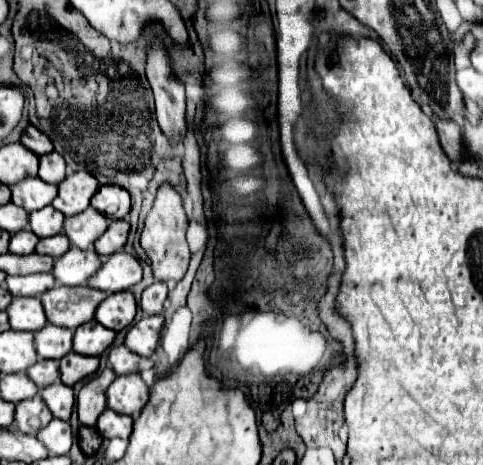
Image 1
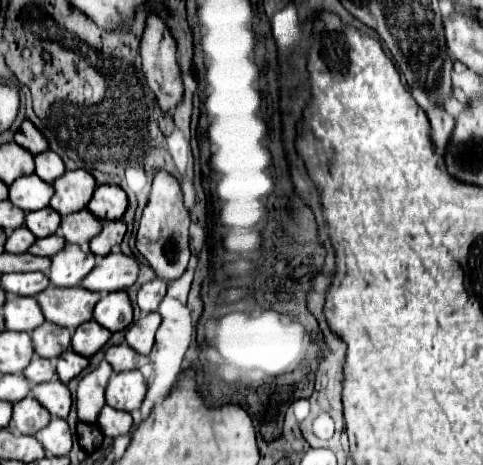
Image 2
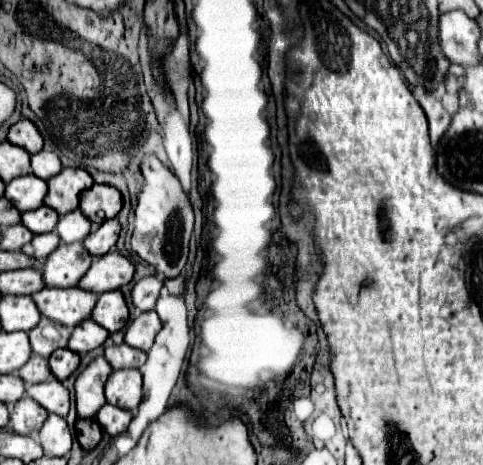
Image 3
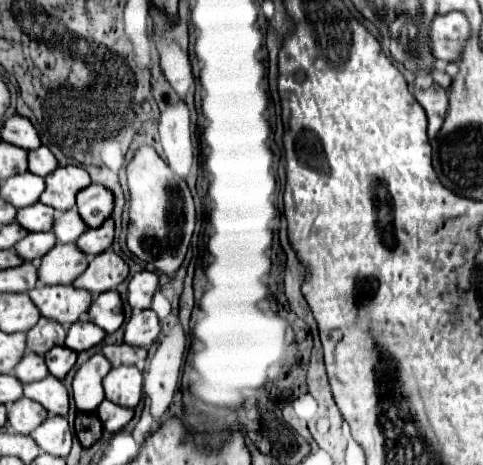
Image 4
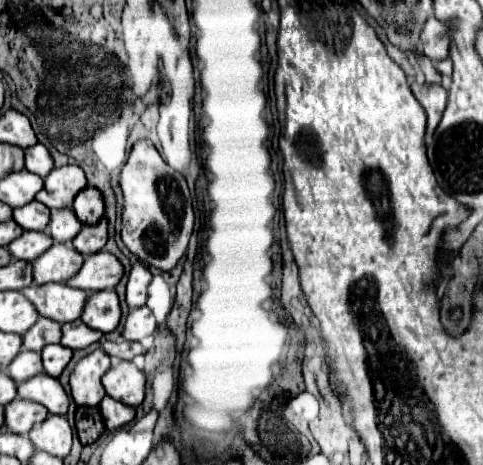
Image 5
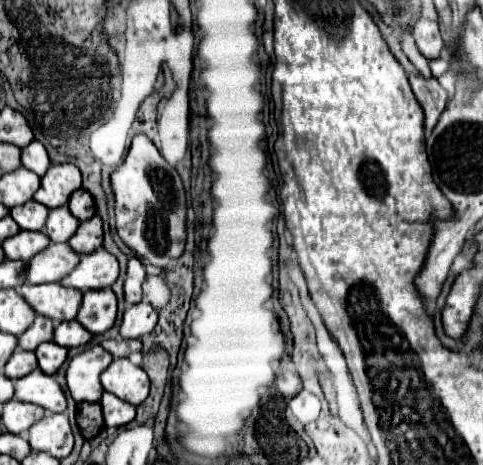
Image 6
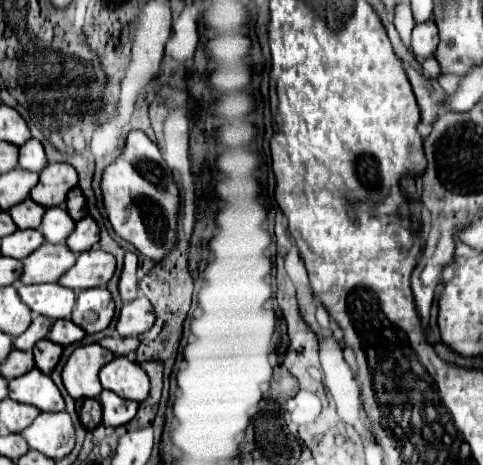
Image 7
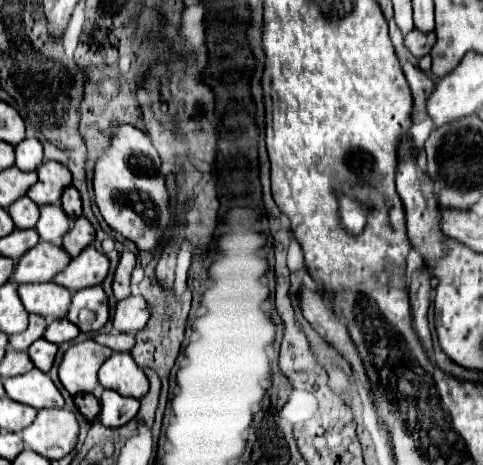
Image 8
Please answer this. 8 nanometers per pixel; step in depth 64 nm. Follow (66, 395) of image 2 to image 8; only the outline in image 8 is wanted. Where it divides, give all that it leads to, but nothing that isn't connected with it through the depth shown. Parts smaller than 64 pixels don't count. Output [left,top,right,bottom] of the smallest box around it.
[2,368,64,408]

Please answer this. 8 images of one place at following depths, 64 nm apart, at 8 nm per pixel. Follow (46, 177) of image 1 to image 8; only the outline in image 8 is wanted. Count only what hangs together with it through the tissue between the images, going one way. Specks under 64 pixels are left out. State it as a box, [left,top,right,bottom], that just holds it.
[16,138,42,170]

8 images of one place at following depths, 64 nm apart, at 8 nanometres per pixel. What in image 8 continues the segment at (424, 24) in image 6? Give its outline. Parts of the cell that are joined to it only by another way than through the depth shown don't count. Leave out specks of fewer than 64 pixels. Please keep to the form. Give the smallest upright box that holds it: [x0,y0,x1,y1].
[404,28,434,58]

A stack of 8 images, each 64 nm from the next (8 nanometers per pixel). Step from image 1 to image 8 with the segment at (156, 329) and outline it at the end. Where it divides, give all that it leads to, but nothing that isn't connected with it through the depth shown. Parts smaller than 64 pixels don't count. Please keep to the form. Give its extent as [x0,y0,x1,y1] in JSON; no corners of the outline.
[112,296,150,334]

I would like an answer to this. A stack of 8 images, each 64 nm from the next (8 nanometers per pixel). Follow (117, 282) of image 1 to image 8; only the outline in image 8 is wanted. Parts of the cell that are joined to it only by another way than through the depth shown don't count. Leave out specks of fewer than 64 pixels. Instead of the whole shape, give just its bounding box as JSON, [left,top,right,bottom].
[52,244,110,292]

